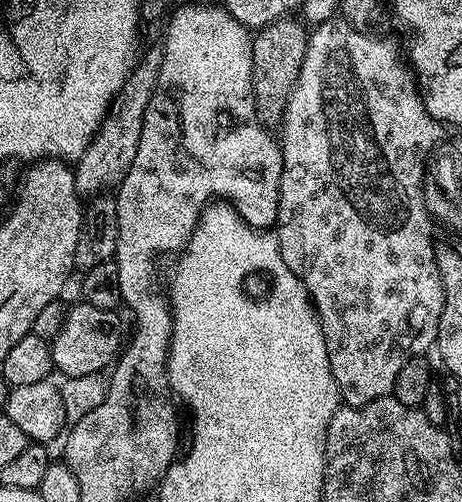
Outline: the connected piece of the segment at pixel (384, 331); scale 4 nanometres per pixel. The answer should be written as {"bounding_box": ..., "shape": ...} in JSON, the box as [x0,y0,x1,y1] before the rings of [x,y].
{"bounding_box":[275,18,445,408],"shape":[[[340,18],[316,25],[305,47],[302,70],[298,76],[297,87],[290,95],[286,107],[284,123],[279,128],[279,143],[283,158],[281,175],[281,201],[275,235],[281,246],[283,262],[303,282],[309,291],[309,299],[321,320],[321,329],[327,342],[327,358],[331,362],[331,374],[335,374],[341,399],[350,408],[362,408],[369,402],[390,395],[395,386],[395,377],[403,370],[403,362],[412,356],[425,356],[437,343],[439,318],[443,314],[445,291],[437,265],[438,249],[433,248],[434,221],[425,205],[425,170],[427,159],[433,149],[442,143],[442,125],[431,118],[421,101],[421,93],[416,79],[407,67],[406,61],[397,57],[397,52],[385,40],[376,40],[376,35],[357,32]]]}

